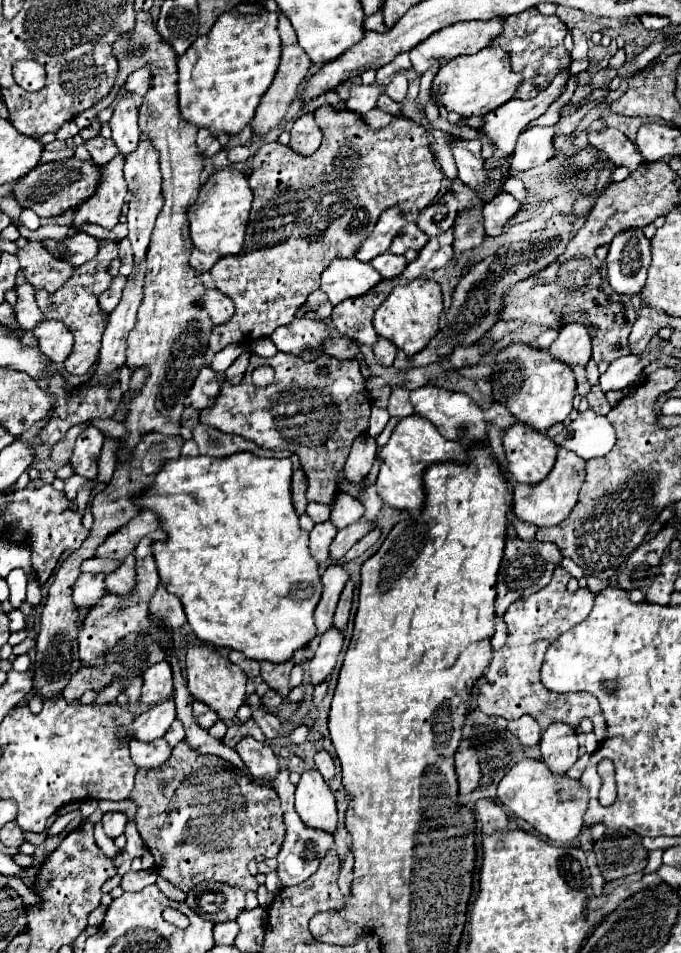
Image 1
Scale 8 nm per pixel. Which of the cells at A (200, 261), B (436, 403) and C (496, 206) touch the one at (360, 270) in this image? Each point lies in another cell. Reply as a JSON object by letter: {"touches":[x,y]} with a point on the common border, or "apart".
{"A":"apart","B":"apart","C":"apart"}

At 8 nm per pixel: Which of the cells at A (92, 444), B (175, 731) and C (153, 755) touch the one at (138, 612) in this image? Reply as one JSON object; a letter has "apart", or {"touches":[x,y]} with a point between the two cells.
{"A":"apart","B":"apart","C":"apart"}

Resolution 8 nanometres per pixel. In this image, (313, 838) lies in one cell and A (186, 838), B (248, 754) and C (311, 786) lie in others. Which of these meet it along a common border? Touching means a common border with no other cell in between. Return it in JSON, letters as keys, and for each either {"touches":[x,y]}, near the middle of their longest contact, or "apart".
{"A":{"touches":[282,819]},"B":{"touches":[275,778]},"C":{"touches":[303,820]}}

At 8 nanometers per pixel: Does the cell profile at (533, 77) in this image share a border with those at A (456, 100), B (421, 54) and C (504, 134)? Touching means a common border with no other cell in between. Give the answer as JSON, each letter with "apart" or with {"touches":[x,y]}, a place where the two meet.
{"A":{"touches":[510,66]},"B":{"touches":[499,34]},"C":{"touches":[540,91]}}

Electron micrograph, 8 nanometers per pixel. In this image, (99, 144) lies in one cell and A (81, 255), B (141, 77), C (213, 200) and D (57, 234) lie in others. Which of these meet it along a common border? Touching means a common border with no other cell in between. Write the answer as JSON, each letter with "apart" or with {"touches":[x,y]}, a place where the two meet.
{"A":"apart","B":"apart","C":"apart","D":"apart"}

